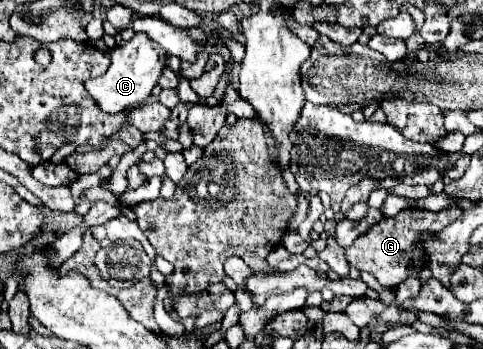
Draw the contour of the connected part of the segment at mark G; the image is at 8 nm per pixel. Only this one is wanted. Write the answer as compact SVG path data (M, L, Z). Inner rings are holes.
M416 205L402 209L396 217L392 219L382 219L374 227L370 227L366 233L362 233L348 249L346 249L346 259L350 267L362 269L372 273L382 287L396 287L398 283L406 281L410 277L410 269L414 267L416 273L422 273L426 267L426 251L424 251L424 241L422 233L430 231L436 233L442 227L450 225L454 219L462 215L462 209L442 209L442 211L428 211L420 209Z

